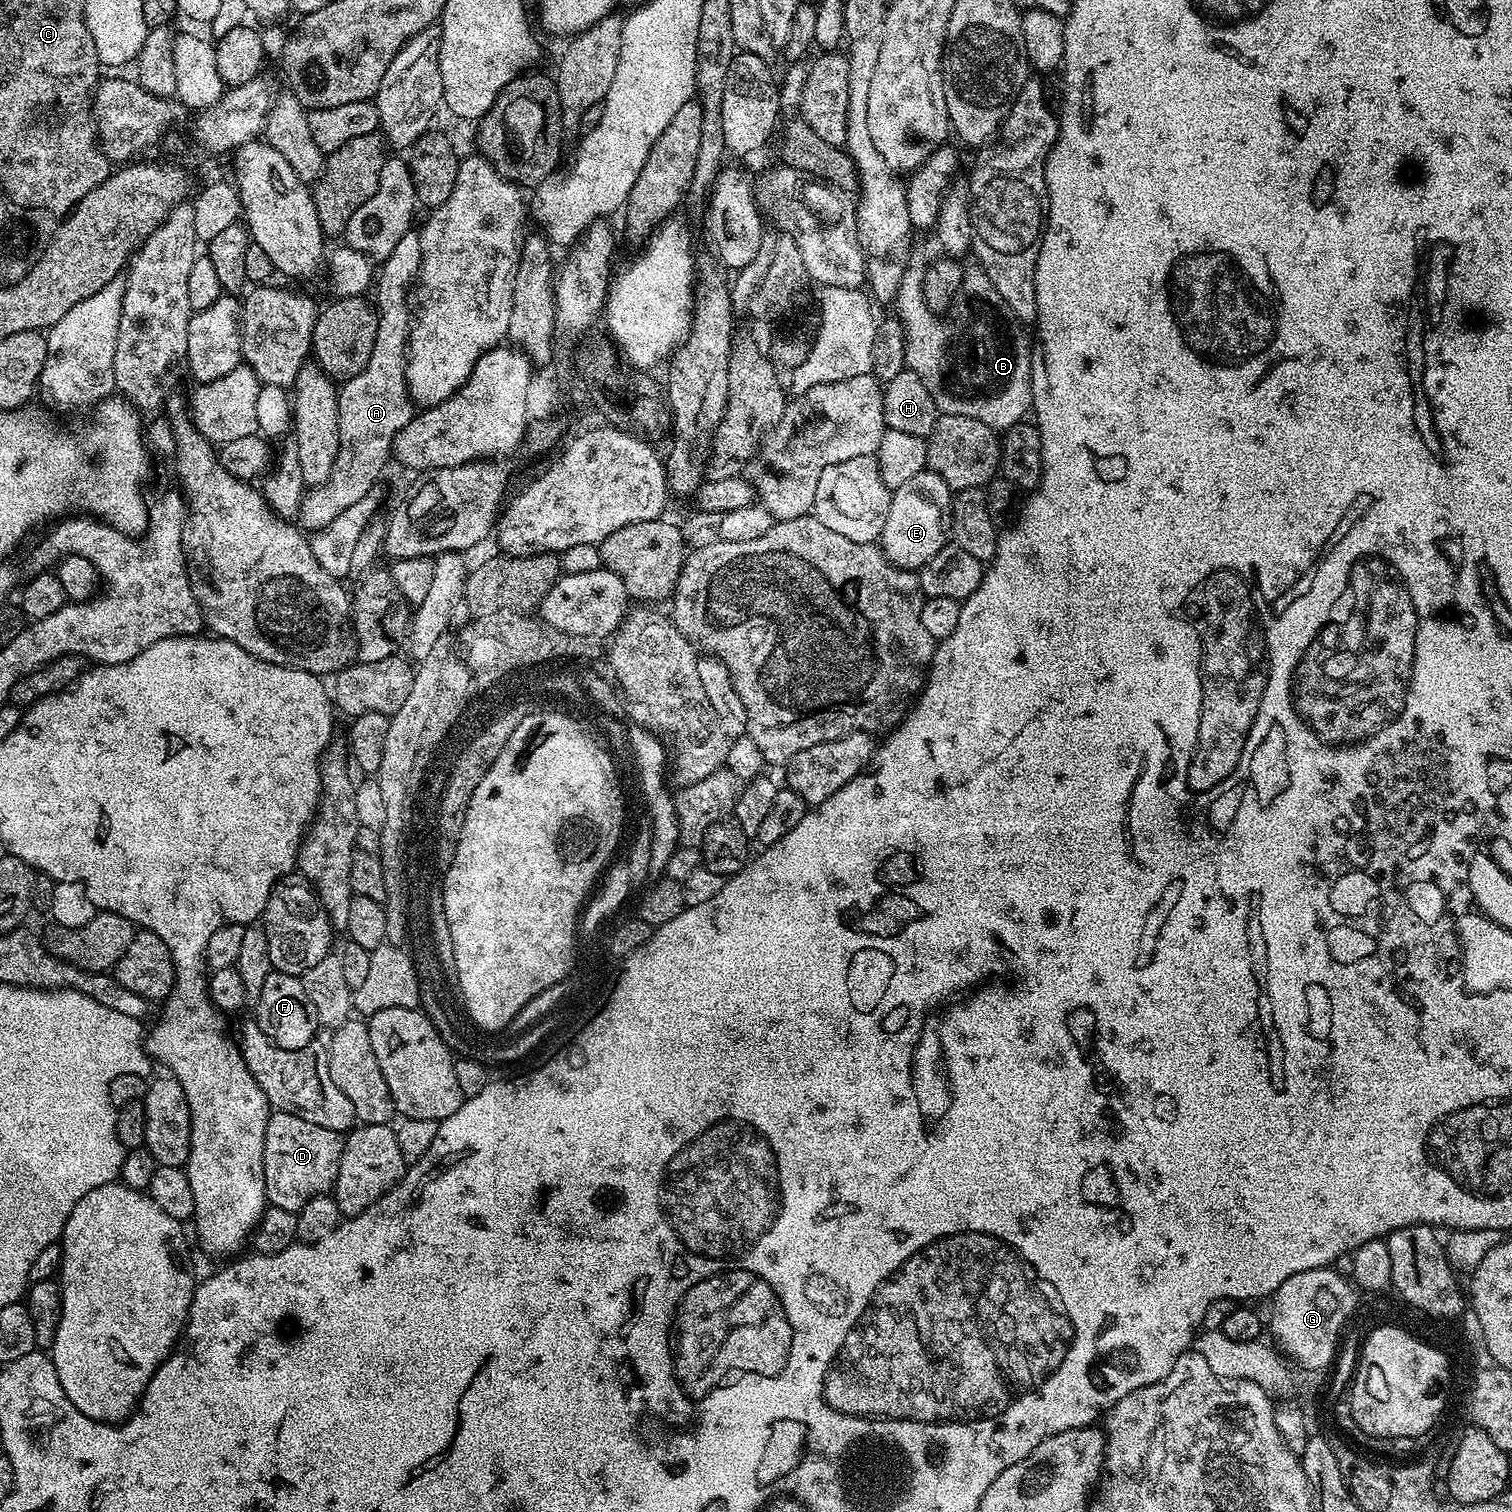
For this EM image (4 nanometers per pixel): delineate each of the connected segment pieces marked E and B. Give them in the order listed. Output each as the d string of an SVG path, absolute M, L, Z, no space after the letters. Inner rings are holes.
M931 470L914 474L914 478L907 480L903 486L892 489L890 514L886 514L886 526L882 526L878 541L878 547L891 564L907 572L916 572L946 546L946 508L932 497L932 492L948 491L948 483Z
M978 266L964 268L964 277L956 299L948 311L937 315L924 301L922 280L915 271L904 273L900 289L894 301L894 316L904 327L906 368L922 380L934 400L934 406L940 414L956 414L962 418L974 418L986 426L1003 430L1021 423L1024 415L1029 415L1032 406L1032 357L1034 355L1030 336L1023 332L1021 321L1012 315L1012 311L1002 302L1002 296L994 290L990 278Z

